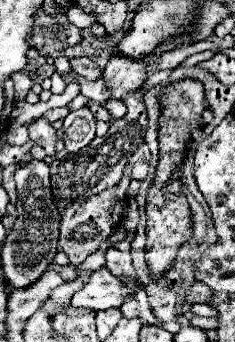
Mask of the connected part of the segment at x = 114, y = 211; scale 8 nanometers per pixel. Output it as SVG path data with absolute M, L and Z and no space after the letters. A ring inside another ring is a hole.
M143 143L131 157L131 161L125 165L125 173L121 177L121 181L111 187L111 189L105 189L97 195L93 195L91 199L87 199L85 203L73 203L69 205L69 209L65 209L63 217L61 217L61 233L59 233L59 247L67 253L71 265L79 265L81 261L85 261L87 255L91 255L93 251L99 249L99 245L103 241L109 239L109 235L121 225L121 219L123 219L123 209L127 205L127 187L129 187L129 181L131 181L131 169L137 161L145 161L149 163L151 161L151 151L149 147Z

